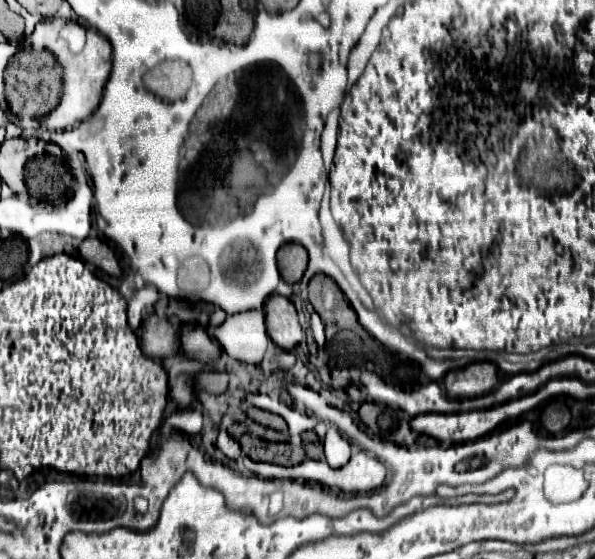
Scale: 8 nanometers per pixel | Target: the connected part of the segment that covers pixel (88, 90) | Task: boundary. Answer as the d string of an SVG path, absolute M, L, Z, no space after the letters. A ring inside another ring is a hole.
M41 23L39 27L41 27L41 35L35 35L33 41L39 41L41 47L47 47L49 51L53 51L53 55L57 57L57 61L63 65L63 71L65 71L63 97L61 97L59 105L45 117L43 123L51 131L73 129L81 121L89 119L93 115L93 111L99 107L99 103L101 103L101 93L103 93L103 87L105 87L107 77L111 73L111 45L101 33L97 33L95 29L87 29L85 49L81 53L71 53L67 43L59 35L49 33L47 23ZM89 51L97 51L97 53L89 53Z

